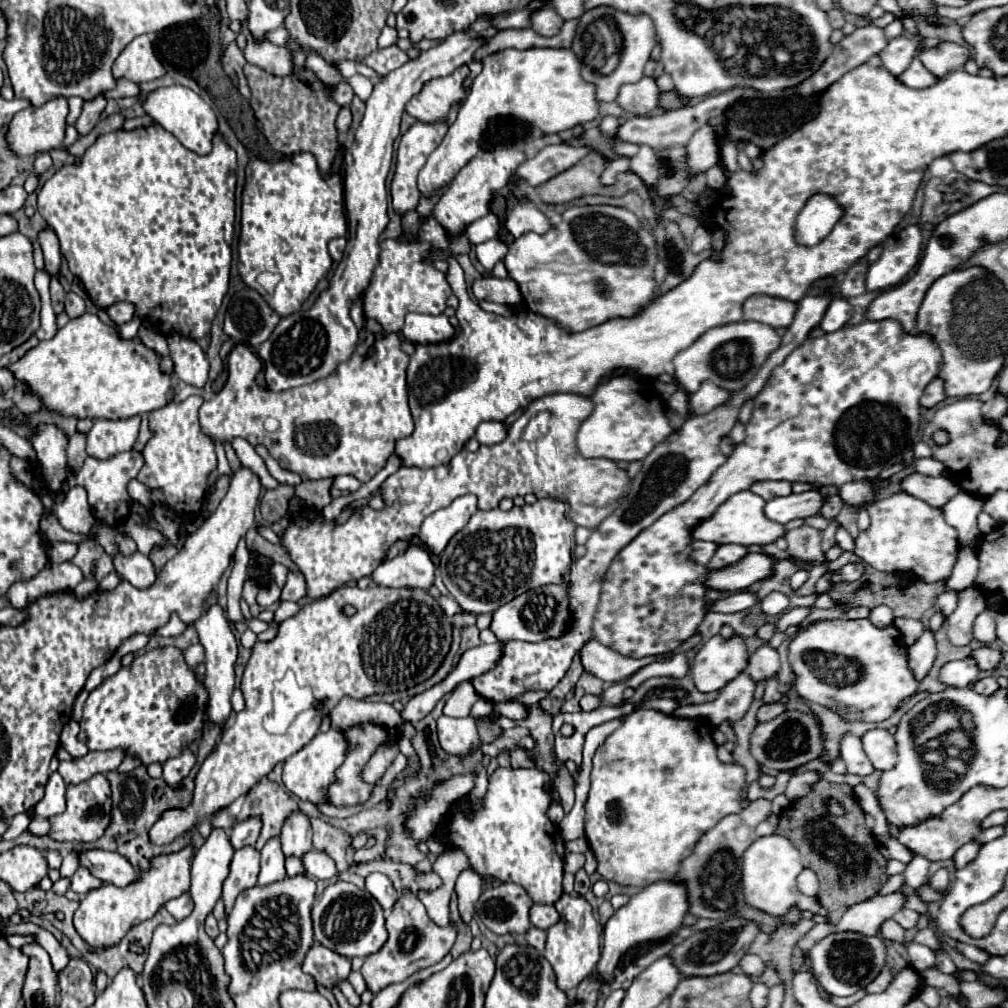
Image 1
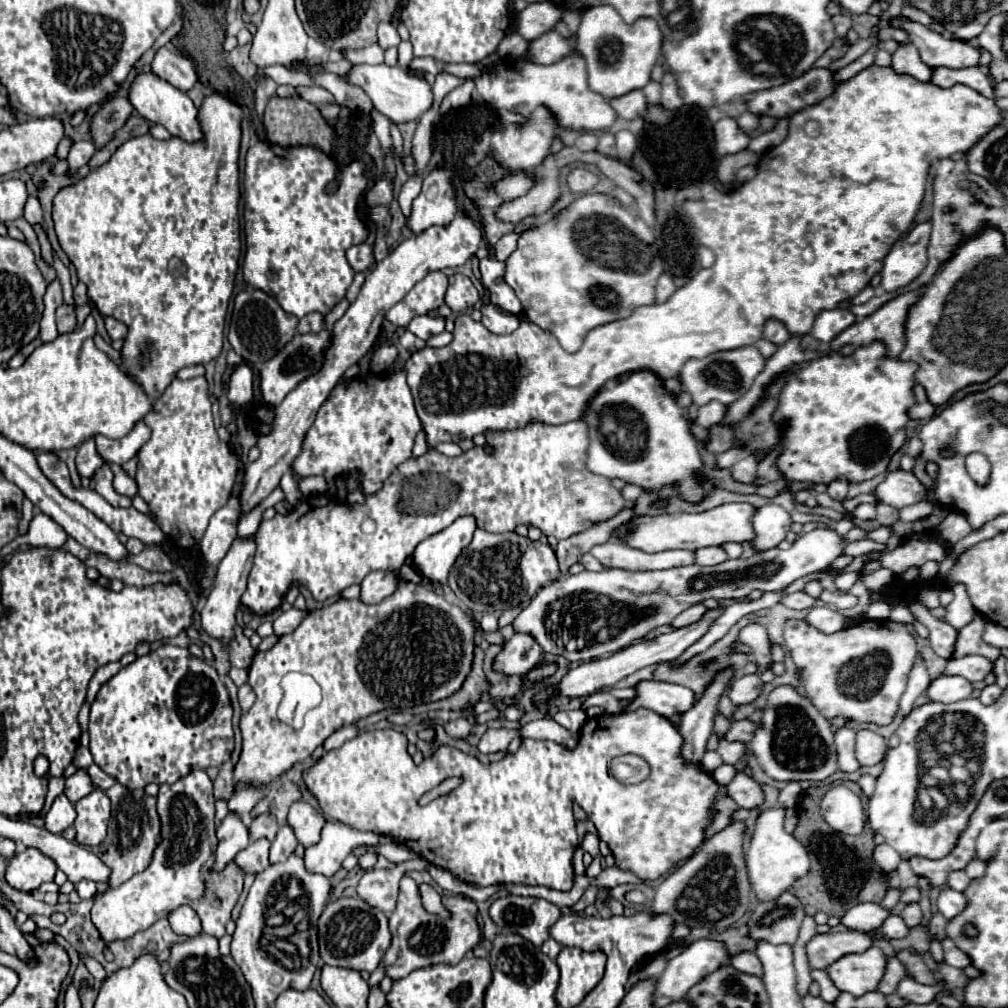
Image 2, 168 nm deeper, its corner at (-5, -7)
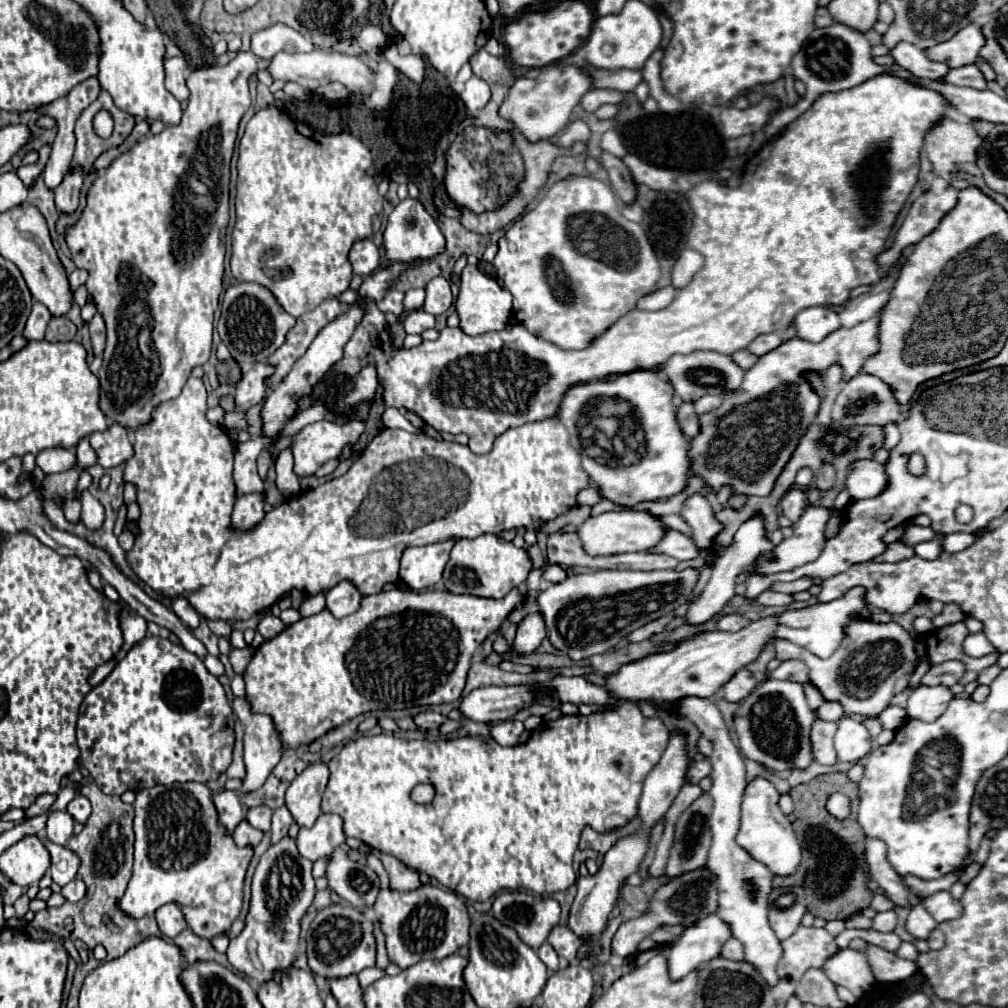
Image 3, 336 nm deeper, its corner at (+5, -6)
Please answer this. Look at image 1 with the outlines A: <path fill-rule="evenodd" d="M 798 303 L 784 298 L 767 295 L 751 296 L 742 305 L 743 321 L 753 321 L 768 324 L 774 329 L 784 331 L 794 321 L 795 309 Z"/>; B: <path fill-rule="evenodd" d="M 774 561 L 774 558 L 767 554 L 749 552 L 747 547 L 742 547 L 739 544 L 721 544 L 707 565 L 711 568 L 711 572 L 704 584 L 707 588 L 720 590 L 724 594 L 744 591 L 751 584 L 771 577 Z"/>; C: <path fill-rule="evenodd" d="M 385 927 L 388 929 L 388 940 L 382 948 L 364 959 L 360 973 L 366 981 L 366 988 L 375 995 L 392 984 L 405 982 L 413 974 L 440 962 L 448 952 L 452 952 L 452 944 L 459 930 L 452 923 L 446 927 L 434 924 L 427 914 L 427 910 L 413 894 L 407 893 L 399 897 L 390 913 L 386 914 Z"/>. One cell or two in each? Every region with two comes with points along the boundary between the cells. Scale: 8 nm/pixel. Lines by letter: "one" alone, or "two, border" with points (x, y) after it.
A: one
B: two, border (749, 552), (726, 567), (711, 569)
C: one

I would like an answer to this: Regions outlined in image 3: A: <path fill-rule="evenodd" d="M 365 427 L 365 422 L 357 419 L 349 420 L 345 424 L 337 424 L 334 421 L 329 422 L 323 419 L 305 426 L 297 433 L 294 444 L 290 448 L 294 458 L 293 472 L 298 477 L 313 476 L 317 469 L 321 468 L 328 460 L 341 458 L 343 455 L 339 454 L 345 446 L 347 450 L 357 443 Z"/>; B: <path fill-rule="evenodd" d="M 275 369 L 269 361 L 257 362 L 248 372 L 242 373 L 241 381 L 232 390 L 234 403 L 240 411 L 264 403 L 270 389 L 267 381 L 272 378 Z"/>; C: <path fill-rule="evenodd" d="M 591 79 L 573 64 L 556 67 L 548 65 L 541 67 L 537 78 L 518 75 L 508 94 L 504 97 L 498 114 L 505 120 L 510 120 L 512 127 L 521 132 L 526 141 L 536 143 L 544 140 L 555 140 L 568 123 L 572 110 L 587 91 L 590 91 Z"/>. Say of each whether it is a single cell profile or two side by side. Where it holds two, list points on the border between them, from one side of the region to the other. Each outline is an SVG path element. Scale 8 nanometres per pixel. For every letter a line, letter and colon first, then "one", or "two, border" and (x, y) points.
A: one
B: one
C: one

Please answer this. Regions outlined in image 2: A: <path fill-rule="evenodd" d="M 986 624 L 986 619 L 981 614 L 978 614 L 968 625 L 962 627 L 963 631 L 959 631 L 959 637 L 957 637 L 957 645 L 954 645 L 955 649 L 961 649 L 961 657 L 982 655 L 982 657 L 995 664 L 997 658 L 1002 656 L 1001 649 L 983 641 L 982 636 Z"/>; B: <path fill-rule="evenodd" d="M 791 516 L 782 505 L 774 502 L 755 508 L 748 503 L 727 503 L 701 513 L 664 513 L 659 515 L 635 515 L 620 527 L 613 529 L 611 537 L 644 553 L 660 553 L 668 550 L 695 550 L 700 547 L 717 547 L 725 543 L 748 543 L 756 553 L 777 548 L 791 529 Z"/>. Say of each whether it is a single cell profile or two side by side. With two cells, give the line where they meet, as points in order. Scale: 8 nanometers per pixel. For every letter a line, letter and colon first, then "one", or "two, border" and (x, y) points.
A: one
B: two, border (756, 508), (750, 518), (754, 535), (747, 542)

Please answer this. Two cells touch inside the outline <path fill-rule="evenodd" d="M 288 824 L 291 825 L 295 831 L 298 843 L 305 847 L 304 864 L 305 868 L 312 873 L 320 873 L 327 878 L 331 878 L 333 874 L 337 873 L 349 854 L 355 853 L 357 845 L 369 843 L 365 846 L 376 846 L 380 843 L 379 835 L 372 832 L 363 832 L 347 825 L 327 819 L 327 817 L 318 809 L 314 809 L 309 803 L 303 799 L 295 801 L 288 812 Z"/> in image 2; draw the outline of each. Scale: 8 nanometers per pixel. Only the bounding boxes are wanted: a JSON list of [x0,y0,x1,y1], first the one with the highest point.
[[288,799,326,848],[305,819,380,878]]

